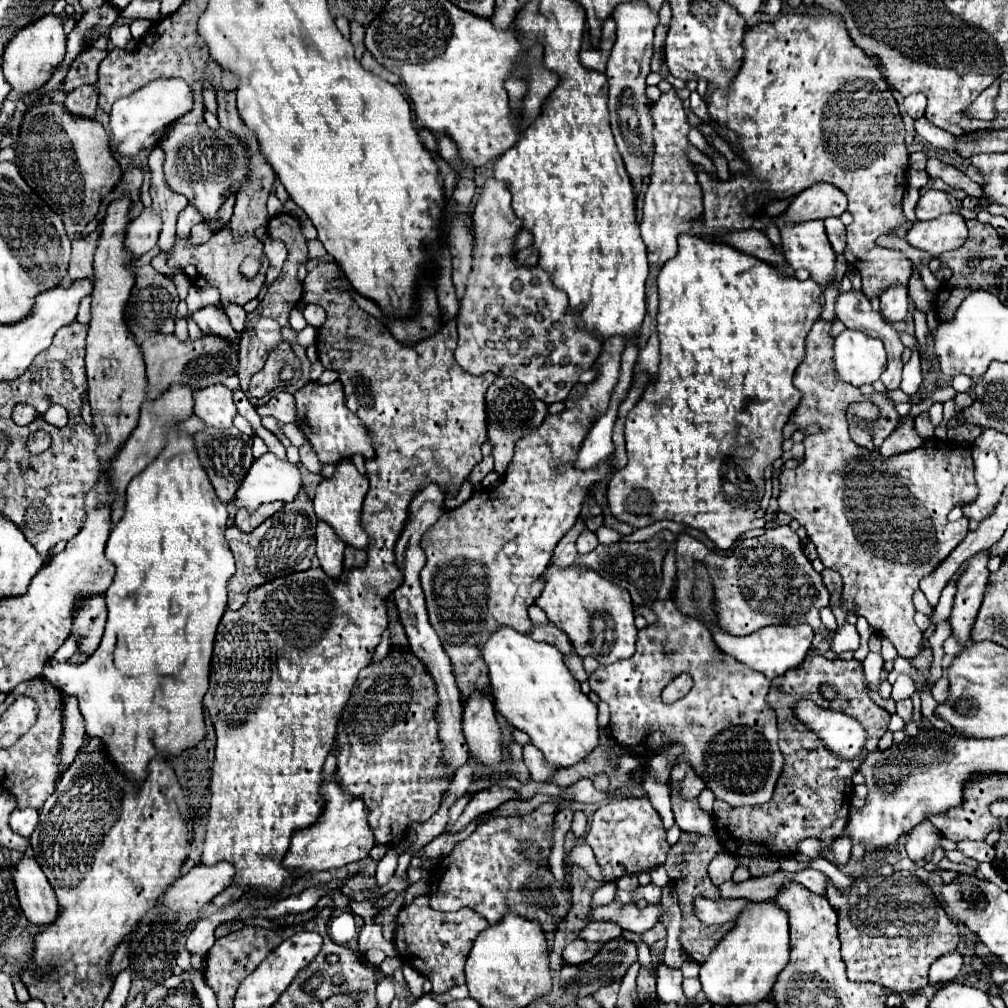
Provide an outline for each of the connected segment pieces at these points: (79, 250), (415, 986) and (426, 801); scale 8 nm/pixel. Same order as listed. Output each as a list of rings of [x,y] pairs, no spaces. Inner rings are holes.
[[[91,232],[83,238],[73,240],[73,252],[71,252],[71,262],[69,262],[69,280],[75,278],[85,278],[93,276],[93,252],[97,246],[99,232]]]
[[[404,964],[402,971],[414,999],[420,998],[423,995],[423,984],[427,978],[410,964]]]
[[[393,650],[381,664],[369,664],[361,674],[359,674],[359,680],[351,692],[351,698],[343,710],[343,716],[341,716],[341,722],[339,722],[339,730],[337,730],[337,738],[335,738],[335,750],[337,750],[337,776],[335,780],[345,786],[345,790],[353,796],[361,796],[365,800],[365,806],[369,808],[369,824],[373,828],[373,834],[375,834],[375,840],[379,844],[387,844],[387,846],[393,846],[393,842],[399,842],[403,836],[405,836],[405,828],[409,822],[417,820],[417,822],[425,822],[431,818],[431,814],[437,812],[439,808],[439,802],[441,802],[441,796],[445,794],[453,774],[445,774],[443,778],[437,778],[437,764],[439,764],[439,758],[441,758],[441,744],[437,740],[437,722],[435,722],[435,706],[437,706],[437,694],[435,694],[435,684],[431,680],[431,676],[427,674],[425,666],[409,652],[409,654],[403,654],[403,652],[397,652]]]

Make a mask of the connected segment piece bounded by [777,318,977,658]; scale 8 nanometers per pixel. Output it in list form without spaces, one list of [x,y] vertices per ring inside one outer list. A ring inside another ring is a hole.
[[[817,320],[813,328],[807,334],[805,342],[805,356],[803,362],[795,370],[793,384],[801,392],[799,406],[791,412],[789,422],[797,426],[805,434],[805,460],[801,466],[793,470],[783,470],[779,474],[781,482],[781,494],[777,498],[779,510],[785,514],[791,514],[807,528],[807,536],[815,544],[821,562],[827,568],[833,568],[843,578],[843,600],[847,604],[855,604],[855,614],[865,616],[869,626],[883,638],[891,640],[899,656],[913,658],[919,652],[923,632],[917,628],[913,616],[913,594],[919,590],[919,580],[923,576],[929,576],[949,554],[951,550],[961,544],[963,536],[967,534],[969,520],[961,518],[957,522],[949,522],[947,514],[953,506],[965,504],[975,500],[977,486],[973,478],[973,460],[971,454],[963,452],[959,444],[953,442],[941,442],[941,440],[928,440],[924,444],[910,452],[887,458],[885,460],[877,452],[869,452],[867,448],[855,444],[849,438],[849,424],[845,410],[851,402],[863,402],[869,400],[879,406],[879,420],[873,422],[873,444],[883,444],[883,440],[897,428],[899,414],[895,410],[895,404],[885,394],[873,394],[863,396],[859,388],[853,388],[833,374],[833,362],[831,362],[831,350],[833,350],[833,338],[831,338],[831,326],[833,320]],[[817,424],[819,432],[809,434],[807,428]]]

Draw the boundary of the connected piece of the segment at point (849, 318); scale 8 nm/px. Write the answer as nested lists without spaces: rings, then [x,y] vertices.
[[[855,290],[841,292],[837,298],[835,316],[847,328],[867,332],[869,336],[879,338],[885,344],[887,358],[901,358],[903,344],[899,340],[897,330],[879,312],[871,308],[871,302],[863,292],[855,292]]]

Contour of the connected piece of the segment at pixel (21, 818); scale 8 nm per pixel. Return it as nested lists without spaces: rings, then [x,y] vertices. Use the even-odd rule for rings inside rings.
[[[25,808],[25,810],[13,810],[9,818],[11,830],[21,834],[23,838],[29,838],[33,834],[33,828],[37,826],[37,810],[35,808]]]

